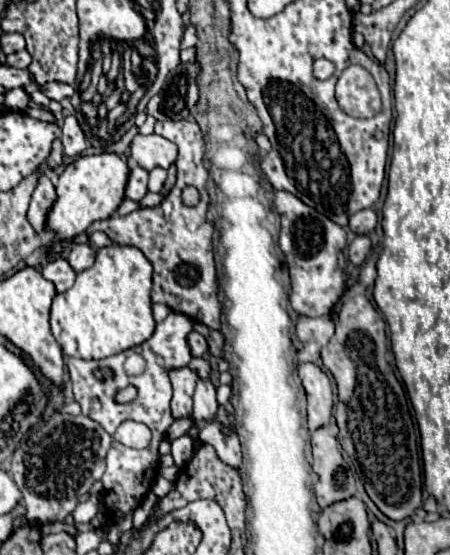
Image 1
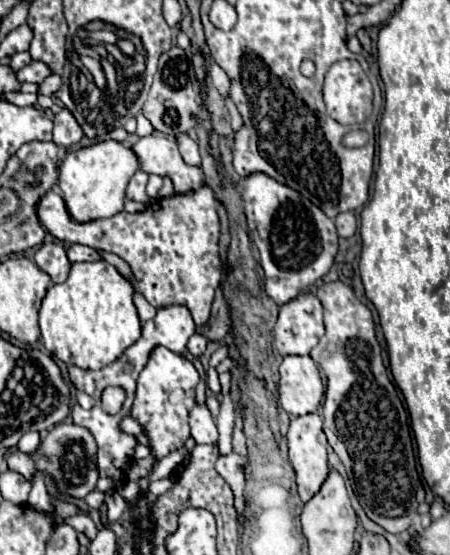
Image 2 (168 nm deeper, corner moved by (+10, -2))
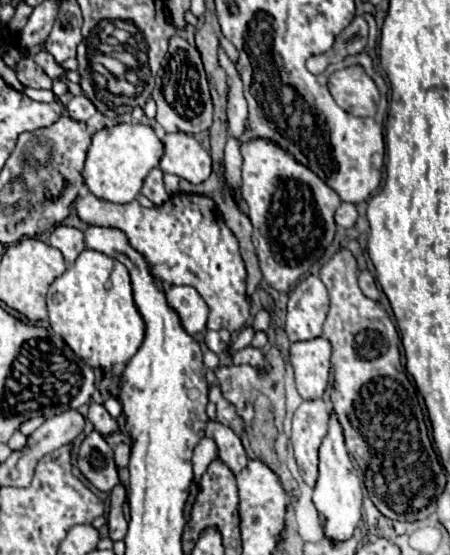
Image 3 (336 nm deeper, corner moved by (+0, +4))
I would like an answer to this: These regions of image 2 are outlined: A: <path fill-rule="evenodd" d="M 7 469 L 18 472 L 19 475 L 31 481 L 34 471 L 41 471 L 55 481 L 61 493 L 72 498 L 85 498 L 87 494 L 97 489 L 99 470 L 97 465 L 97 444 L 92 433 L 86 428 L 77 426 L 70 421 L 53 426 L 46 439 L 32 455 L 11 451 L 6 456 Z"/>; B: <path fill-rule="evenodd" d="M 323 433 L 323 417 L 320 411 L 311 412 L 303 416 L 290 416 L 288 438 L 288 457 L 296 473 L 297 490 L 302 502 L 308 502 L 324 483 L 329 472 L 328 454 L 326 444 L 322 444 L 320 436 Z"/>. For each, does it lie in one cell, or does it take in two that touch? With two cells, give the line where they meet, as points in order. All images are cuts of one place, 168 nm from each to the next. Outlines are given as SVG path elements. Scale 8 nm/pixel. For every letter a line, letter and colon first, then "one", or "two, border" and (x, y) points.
A: one
B: one

